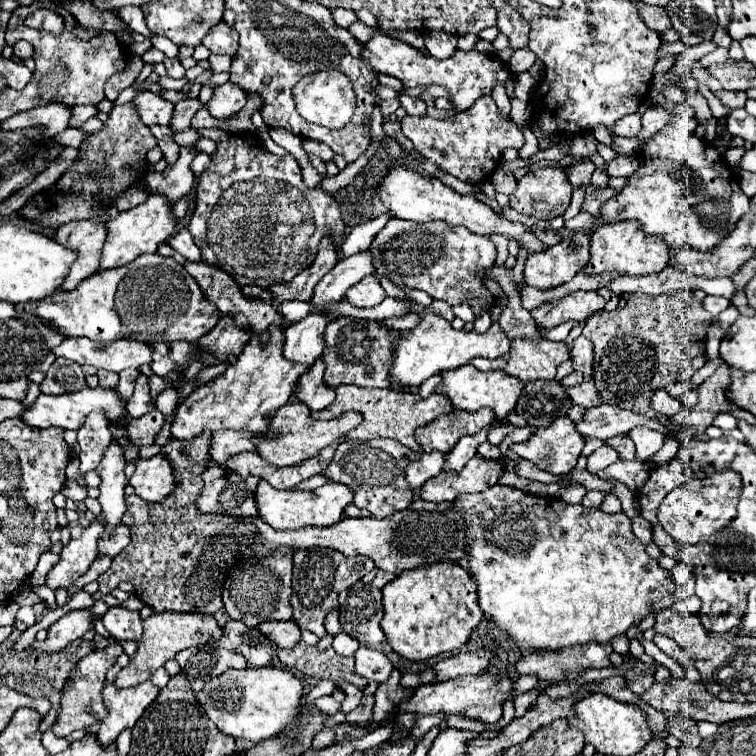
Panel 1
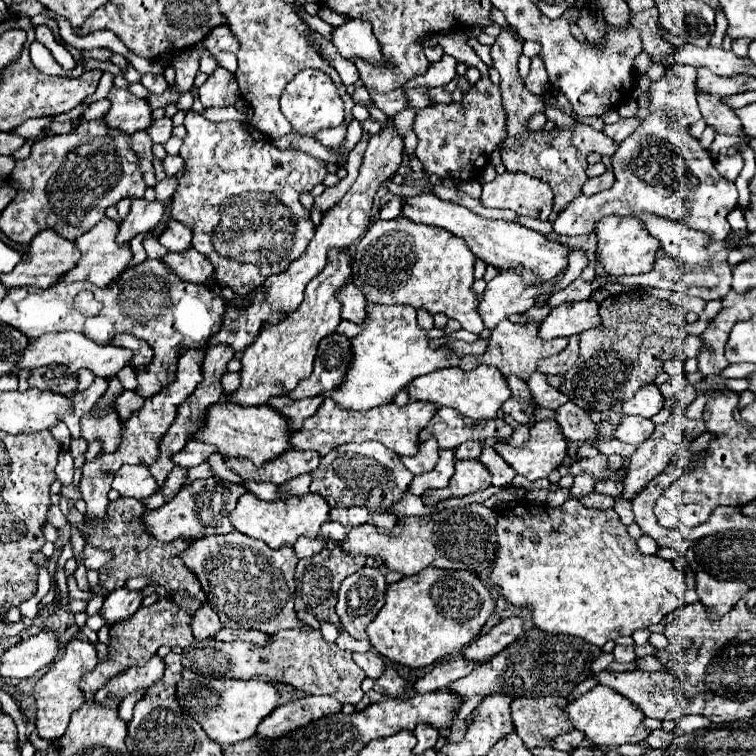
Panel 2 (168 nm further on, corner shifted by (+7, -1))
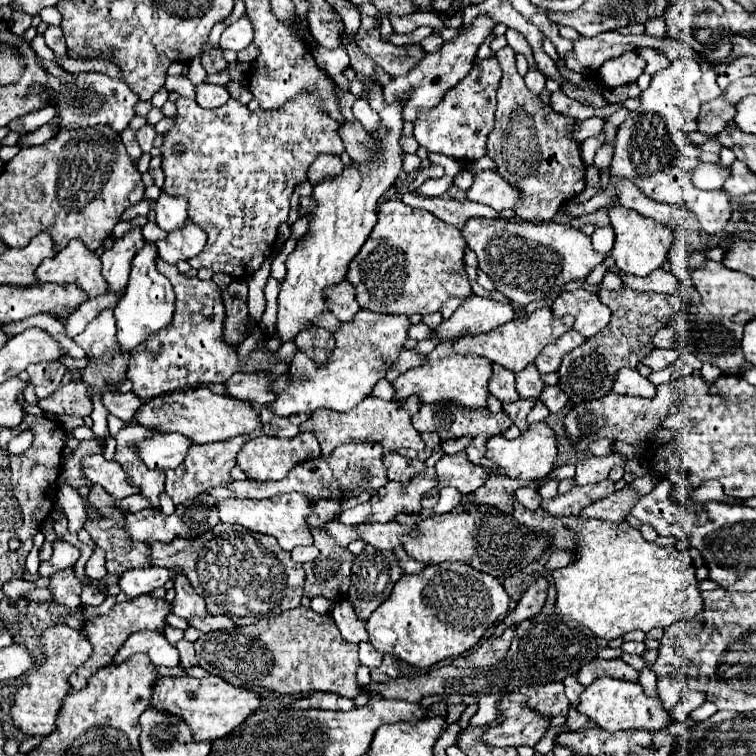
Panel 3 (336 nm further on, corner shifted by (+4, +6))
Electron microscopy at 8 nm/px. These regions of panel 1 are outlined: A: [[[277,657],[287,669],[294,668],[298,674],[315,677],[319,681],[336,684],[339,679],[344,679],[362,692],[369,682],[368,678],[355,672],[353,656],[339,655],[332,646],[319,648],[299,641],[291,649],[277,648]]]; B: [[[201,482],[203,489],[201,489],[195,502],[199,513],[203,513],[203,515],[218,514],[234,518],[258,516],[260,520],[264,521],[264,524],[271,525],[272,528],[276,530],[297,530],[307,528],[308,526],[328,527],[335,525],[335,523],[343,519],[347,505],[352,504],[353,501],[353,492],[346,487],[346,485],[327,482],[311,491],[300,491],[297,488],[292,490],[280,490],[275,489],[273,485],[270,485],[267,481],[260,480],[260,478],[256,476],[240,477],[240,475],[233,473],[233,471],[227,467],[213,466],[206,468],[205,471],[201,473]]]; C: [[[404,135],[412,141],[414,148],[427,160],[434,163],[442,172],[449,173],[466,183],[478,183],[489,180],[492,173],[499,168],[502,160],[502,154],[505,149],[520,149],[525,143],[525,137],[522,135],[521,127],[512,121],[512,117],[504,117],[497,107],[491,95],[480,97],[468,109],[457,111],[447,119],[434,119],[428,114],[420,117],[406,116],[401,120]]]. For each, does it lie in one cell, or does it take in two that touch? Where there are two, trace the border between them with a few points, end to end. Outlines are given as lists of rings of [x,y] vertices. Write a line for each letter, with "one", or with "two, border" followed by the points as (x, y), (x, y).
A: one
B: two, border (261, 480), (253, 493), (257, 515)
C: one

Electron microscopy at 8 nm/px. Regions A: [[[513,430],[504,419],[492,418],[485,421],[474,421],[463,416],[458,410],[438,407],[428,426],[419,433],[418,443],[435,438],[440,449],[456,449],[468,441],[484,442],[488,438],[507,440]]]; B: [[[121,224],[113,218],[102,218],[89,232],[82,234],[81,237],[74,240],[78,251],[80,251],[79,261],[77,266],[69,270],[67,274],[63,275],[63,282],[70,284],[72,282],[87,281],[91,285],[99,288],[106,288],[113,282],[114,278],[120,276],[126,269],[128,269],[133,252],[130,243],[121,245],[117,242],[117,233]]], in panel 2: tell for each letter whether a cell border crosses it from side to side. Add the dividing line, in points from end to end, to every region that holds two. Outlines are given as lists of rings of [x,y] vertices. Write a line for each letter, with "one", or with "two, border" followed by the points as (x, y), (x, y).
A: one
B: one

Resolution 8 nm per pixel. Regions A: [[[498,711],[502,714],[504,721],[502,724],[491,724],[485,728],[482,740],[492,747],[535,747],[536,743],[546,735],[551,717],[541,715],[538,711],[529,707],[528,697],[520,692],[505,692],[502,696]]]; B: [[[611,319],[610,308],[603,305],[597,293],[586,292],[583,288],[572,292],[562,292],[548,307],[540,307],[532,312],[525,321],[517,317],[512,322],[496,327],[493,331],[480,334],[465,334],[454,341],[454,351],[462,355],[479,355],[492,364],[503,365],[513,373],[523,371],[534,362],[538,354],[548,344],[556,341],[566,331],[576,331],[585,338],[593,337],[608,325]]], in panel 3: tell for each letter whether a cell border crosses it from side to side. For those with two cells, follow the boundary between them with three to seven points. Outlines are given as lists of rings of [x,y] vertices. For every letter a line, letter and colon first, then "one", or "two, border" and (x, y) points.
A: one
B: two, border (550, 308), (556, 316), (570, 315), (574, 319), (572, 323), (573, 329)

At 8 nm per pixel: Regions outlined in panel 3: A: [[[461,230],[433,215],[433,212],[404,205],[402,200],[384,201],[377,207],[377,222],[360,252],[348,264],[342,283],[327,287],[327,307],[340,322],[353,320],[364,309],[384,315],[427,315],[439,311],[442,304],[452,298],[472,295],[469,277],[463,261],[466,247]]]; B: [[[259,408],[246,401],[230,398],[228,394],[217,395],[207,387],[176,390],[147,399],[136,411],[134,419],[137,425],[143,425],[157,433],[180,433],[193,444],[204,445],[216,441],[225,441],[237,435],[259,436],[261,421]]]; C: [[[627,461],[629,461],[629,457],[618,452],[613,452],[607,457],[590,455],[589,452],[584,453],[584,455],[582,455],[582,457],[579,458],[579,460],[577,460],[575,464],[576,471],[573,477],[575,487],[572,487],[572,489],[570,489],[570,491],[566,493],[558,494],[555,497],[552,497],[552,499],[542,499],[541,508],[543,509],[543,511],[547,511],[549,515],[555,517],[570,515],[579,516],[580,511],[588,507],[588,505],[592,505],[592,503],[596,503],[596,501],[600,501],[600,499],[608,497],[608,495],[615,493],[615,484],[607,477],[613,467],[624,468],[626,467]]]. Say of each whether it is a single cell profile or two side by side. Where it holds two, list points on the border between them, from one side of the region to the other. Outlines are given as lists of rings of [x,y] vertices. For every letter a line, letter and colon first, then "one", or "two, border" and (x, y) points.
A: two, border (345, 280), (354, 288), (355, 300), (361, 308)
B: one
C: two, border (607, 478), (587, 485), (575, 485)

